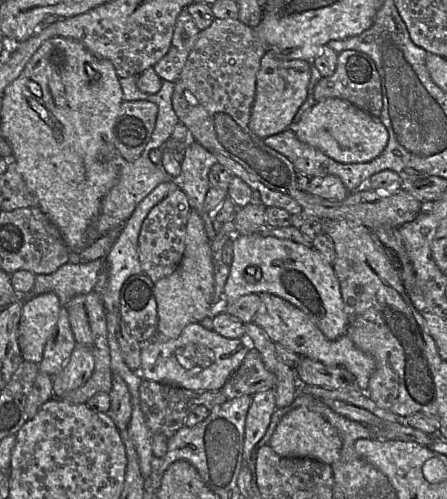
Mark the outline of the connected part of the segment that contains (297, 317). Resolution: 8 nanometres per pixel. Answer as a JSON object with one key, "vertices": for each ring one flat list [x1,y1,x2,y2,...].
{"vertices":[[255,294,259,294,261,306,253,323,262,328,270,340,297,353,300,357,313,359,329,367,345,368,355,376,359,390,367,391,370,377,376,367,375,361,357,348,347,334,336,340,329,340,304,312,288,301,273,294]]}

